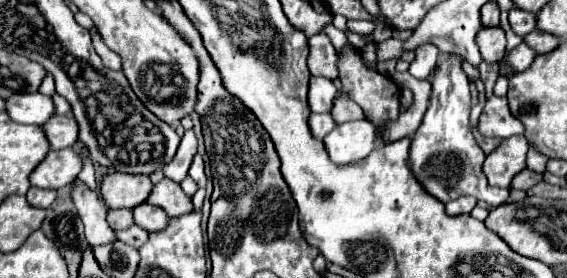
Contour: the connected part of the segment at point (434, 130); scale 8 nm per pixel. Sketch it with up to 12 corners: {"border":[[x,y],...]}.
{"border":[[441,55],[407,165],[441,203],[493,207],[463,57]]}

